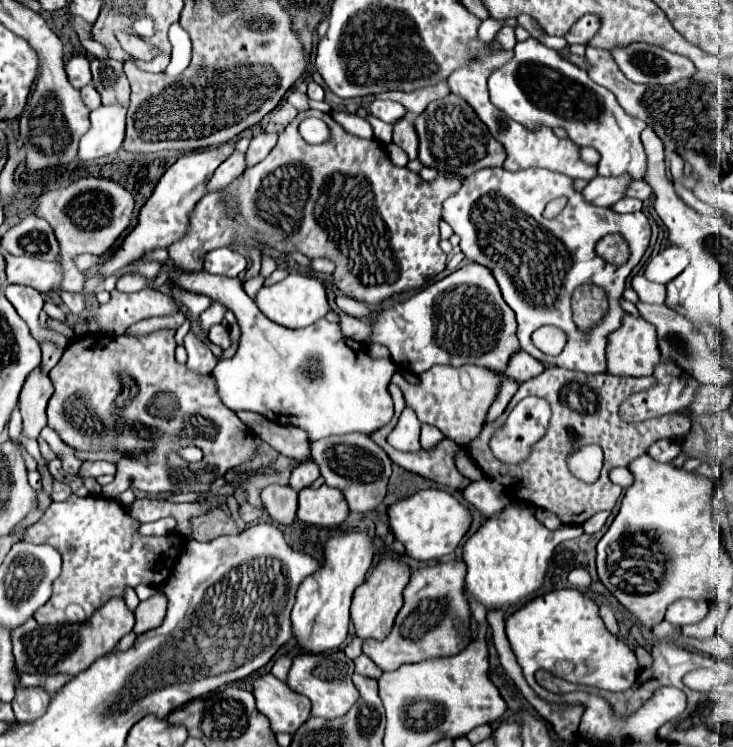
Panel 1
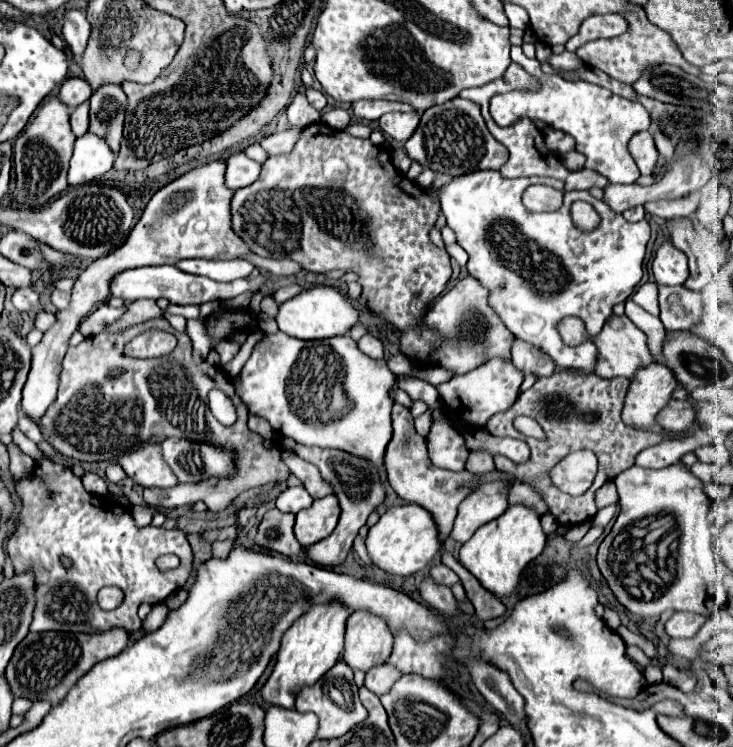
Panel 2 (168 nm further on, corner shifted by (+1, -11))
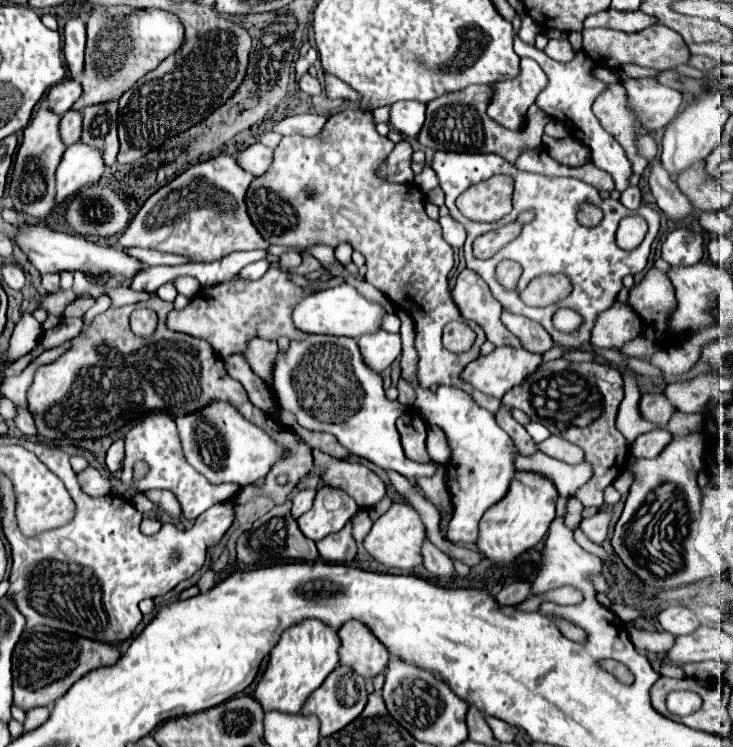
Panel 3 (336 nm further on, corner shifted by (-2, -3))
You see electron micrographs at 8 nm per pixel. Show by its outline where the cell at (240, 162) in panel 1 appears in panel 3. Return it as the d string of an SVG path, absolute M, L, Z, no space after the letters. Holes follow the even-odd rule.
M261 142L245 148L245 150L237 156L239 166L243 166L243 170L251 172L253 176L265 174L267 168L271 166L271 160L273 160L273 148L267 148L267 146L263 146Z

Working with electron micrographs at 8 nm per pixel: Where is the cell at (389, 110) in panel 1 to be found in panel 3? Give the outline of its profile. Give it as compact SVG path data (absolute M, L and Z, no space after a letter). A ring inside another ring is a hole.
M409 100L409 102L395 102L391 106L389 124L397 132L401 132L409 138L417 138L423 122L425 122L425 106L423 104L415 102L415 100Z

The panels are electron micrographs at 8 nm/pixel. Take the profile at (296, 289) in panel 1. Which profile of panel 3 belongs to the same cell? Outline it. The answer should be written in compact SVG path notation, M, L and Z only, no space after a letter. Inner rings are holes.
M339 284L327 290L321 290L303 302L297 304L293 312L293 322L297 328L309 334L327 334L327 336L347 336L359 340L359 336L377 332L381 328L381 318L385 316L385 308L377 302L367 300L363 294L357 292L351 284Z

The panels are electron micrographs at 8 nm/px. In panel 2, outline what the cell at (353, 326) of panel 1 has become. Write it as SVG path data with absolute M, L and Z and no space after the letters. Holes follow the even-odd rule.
M366 332L366 334L358 340L358 348L360 348L366 356L370 356L370 358L384 358L384 346L382 346L382 342L380 342L374 334L370 334L370 332Z

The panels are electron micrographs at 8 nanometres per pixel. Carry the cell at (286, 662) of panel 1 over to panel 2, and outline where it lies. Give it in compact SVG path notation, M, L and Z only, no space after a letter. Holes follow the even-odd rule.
M330 600L328 604L314 604L314 608L310 608L286 630L282 638L282 646L278 650L276 666L268 682L262 686L262 698L268 704L294 708L294 698L300 692L300 688L320 680L338 662L338 656L344 650L348 616L350 616L350 608L344 608L340 600Z

